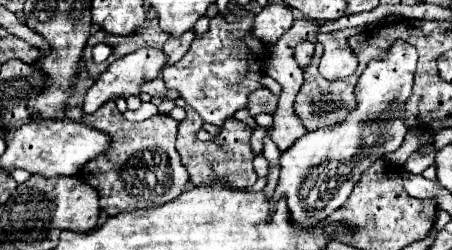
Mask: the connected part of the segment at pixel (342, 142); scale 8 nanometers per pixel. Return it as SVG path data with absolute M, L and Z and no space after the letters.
M394 44L392 52L388 52L384 60L372 60L372 64L368 64L364 74L360 76L356 84L358 108L348 114L346 122L336 124L328 130L308 132L290 150L282 152L280 156L282 168L280 168L280 180L274 192L274 200L284 198L288 202L288 212L294 224L298 224L300 228L314 228L318 222L326 220L334 210L344 206L356 180L360 178L360 172L364 172L370 164L374 164L386 152L394 152L402 146L402 140L408 132L408 128L402 124L402 114L404 114L404 104L412 92L416 58L418 58L416 48L412 48L410 44Z

